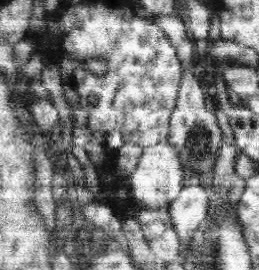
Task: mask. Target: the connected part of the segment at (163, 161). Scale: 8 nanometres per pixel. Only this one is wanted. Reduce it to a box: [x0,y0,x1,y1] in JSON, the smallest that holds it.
[130,138,184,209]

